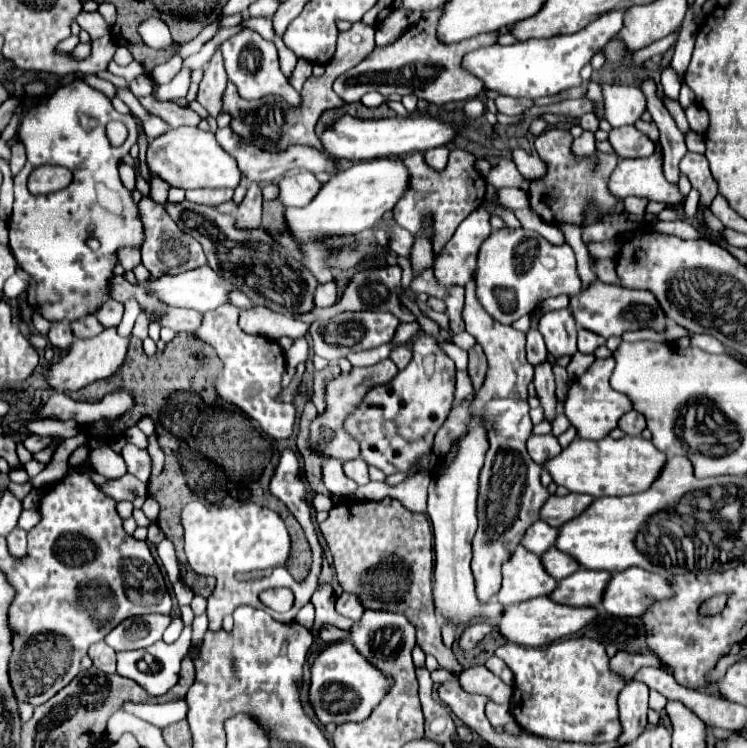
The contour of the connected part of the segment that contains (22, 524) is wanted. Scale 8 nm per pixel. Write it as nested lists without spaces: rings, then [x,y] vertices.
[[[22,511],[22,515],[20,515],[20,519],[18,519],[18,527],[20,529],[24,529],[24,531],[30,531],[36,523],[40,521],[40,515],[38,515],[38,511]]]

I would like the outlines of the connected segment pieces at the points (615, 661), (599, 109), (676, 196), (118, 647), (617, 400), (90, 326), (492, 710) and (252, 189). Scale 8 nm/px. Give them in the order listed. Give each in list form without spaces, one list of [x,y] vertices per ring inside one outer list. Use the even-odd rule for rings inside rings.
[[[618,651],[610,663],[612,663],[612,669],[620,673],[620,677],[626,681],[634,679],[636,671],[642,667],[658,667],[662,671],[666,669],[656,655],[638,655],[638,653],[628,653],[628,651]]]
[[[590,81],[590,83],[586,85],[586,95],[584,95],[584,99],[592,101],[592,105],[594,105],[594,111],[592,111],[592,113],[594,113],[598,119],[602,119],[602,117],[604,117],[602,85],[600,85],[600,83],[596,83],[596,81]]]
[[[654,151],[654,155],[644,159],[622,159],[616,165],[608,187],[618,199],[636,195],[650,201],[664,201],[672,207],[682,207],[686,201],[678,185],[668,183],[664,177],[662,151]]]
[[[132,615],[116,625],[104,641],[114,651],[142,649],[162,639],[162,633],[170,625],[170,621],[170,615]]]
[[[596,359],[592,367],[578,379],[572,381],[568,399],[564,403],[564,413],[576,427],[576,433],[580,439],[604,439],[612,429],[616,429],[618,419],[632,409],[630,399],[626,395],[620,395],[618,391],[612,391],[608,379],[614,369],[614,359]]]
[[[88,315],[88,319],[78,319],[76,323],[72,323],[72,331],[80,339],[90,339],[90,337],[96,337],[98,333],[102,333],[104,327],[96,317]]]
[[[488,703],[486,717],[492,723],[492,727],[504,727],[506,723],[512,721],[510,707],[508,705],[498,705],[498,703]]]
[[[250,183],[248,193],[240,203],[236,215],[240,227],[256,227],[256,223],[262,221],[262,189],[258,183]]]

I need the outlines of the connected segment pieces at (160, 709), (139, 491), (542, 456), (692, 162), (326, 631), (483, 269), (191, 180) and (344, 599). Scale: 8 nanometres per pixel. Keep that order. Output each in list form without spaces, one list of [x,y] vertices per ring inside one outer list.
[[[180,699],[166,705],[124,705],[124,711],[164,729],[176,721],[186,719],[188,705],[186,705],[186,699]]]
[[[92,475],[94,483],[116,501],[134,501],[138,495],[146,495],[146,485],[140,483],[134,475],[124,475],[120,479],[106,479],[102,475]]]
[[[548,433],[548,435],[530,435],[526,445],[528,445],[530,457],[538,465],[544,465],[546,461],[550,461],[552,457],[556,457],[562,451],[558,439],[552,433]]]
[[[686,153],[684,159],[680,161],[680,171],[686,173],[692,187],[700,191],[700,209],[708,207],[710,201],[716,197],[716,189],[718,189],[714,177],[710,175],[708,159],[698,153]]]
[[[326,624],[319,630],[319,638],[326,643],[336,643],[336,641],[344,641],[348,637],[348,631],[336,629],[335,626]]]
[[[526,229],[492,231],[478,253],[476,291],[484,309],[500,323],[512,325],[522,315],[530,315],[534,307],[558,295],[576,295],[582,281],[576,271],[576,257],[568,243],[552,245],[540,233]]]
[[[198,127],[170,129],[164,135],[152,139],[148,143],[146,161],[148,161],[148,169],[160,175],[164,181],[168,181],[172,187],[182,187],[182,189],[230,187],[230,189],[236,189],[240,183],[240,169],[236,165],[236,159],[218,145],[218,141],[214,139],[214,133],[200,131]]]
[[[342,593],[342,595],[337,597],[335,607],[338,609],[338,613],[348,615],[354,621],[358,621],[360,615],[363,615],[365,611],[362,604],[360,604],[359,597],[349,593]]]

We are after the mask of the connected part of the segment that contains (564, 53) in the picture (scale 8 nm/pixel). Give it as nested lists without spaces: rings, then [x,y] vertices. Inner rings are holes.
[[[626,9],[610,11],[598,17],[588,27],[584,27],[584,31],[578,31],[576,35],[558,35],[556,39],[530,39],[516,45],[490,45],[476,49],[464,57],[464,67],[468,67],[472,75],[484,79],[486,89],[500,91],[502,95],[508,97],[538,99],[538,97],[558,95],[570,87],[582,85],[580,69],[584,67],[584,63],[592,59],[596,49],[604,47],[608,39],[622,29],[624,13]],[[534,91],[538,95],[534,95]]]

